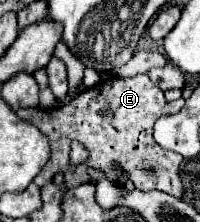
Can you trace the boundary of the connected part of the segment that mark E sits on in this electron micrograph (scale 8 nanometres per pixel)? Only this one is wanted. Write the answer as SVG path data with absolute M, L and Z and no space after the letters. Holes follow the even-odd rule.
M136 75L132 79L106 79L94 85L92 89L82 91L66 105L56 105L52 109L20 109L16 115L20 119L36 125L42 135L48 135L50 143L50 159L44 169L36 175L34 183L44 187L56 171L64 171L64 181L70 187L86 183L86 167L94 167L104 171L110 179L114 177L112 163L120 163L136 189L160 189L174 197L182 197L182 183L180 183L180 163L182 155L174 151L162 149L154 141L154 123L164 115L174 115L184 107L184 99L166 101L164 93L150 81L148 75ZM78 141L88 151L88 159L80 165L70 165L70 145Z

